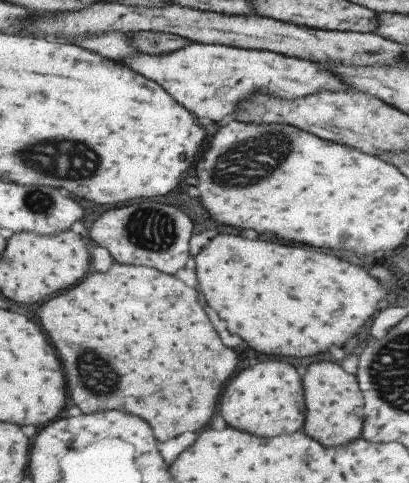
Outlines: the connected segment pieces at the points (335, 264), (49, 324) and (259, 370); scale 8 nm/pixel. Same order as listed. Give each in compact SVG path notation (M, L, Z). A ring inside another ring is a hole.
M219 234L211 240L209 246L205 246L201 250L201 254L197 256L197 272L199 272L199 290L201 294L205 294L209 306L229 324L229 330L243 336L255 350L265 352L265 354L281 354L281 356L313 356L319 352L325 352L331 344L333 346L341 346L347 338L351 338L357 328L377 310L377 302L385 296L385 292L381 290L381 286L377 284L377 280L373 280L367 272L363 272L359 266L351 266L345 260L339 260L335 256L329 256L325 252L319 252L317 248L305 246L305 244L283 244L277 240L251 240L245 238L241 234Z
M115 262L111 266L109 272L101 274L101 272L95 272L91 276L87 276L81 284L73 286L69 292L61 294L61 296L55 296L51 298L47 304L43 304L39 308L39 320L45 328L45 332L49 332L53 344L57 344L57 350L61 352L61 362L65 364L65 374L69 376L69 396L71 400L83 410L83 412L97 412L97 410L123 410L123 412L133 412L133 414L139 414L141 418L149 420L149 424L153 424L153 430L157 432L157 438L161 442L167 442L187 430L193 430L193 432L199 432L203 426L207 426L215 414L215 408L217 408L217 400L219 400L219 394L223 390L223 384L229 380L229 376L237 370L237 364L239 364L239 356L235 350L227 348L221 340L221 336L217 334L205 306L201 304L201 296L195 288L187 286L183 280L175 278L175 276L169 276L165 272L159 272L155 268L147 268L147 266L125 266L125 264L119 264Z
M268 360L257 364L255 368L243 370L229 382L221 401L221 414L227 424L269 438L302 430L303 410L307 409L303 408L301 374L285 360Z

